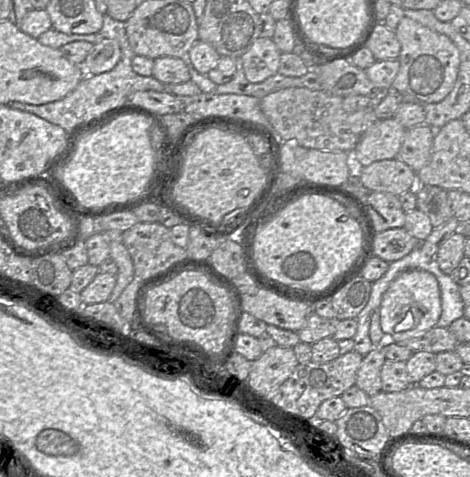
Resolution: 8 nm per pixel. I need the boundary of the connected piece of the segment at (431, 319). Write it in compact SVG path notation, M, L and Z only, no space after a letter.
M421 269L400 273L384 292L379 314L381 329L389 341L405 341L435 327L441 315L441 295L436 277Z

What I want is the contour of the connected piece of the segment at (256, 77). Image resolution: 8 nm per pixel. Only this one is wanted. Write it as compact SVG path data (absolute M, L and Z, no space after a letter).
M259 37L241 57L244 74L250 83L261 83L279 71L282 52L271 38Z

